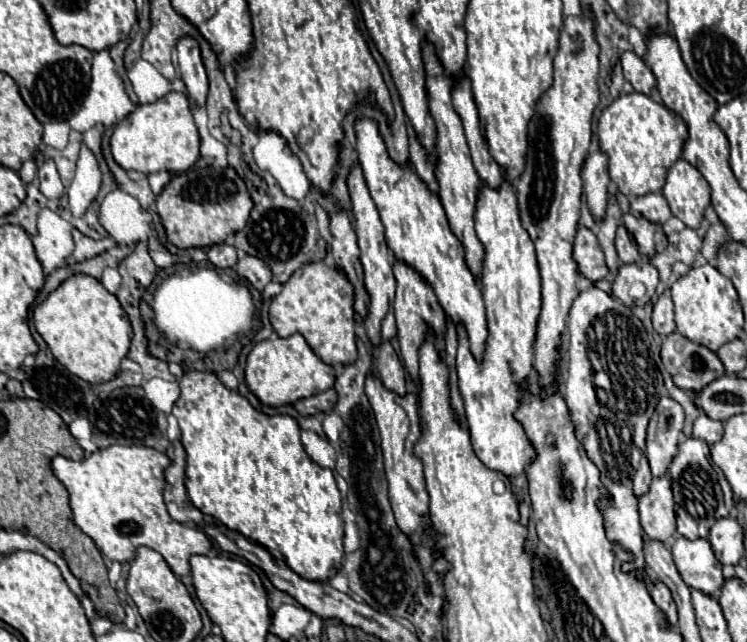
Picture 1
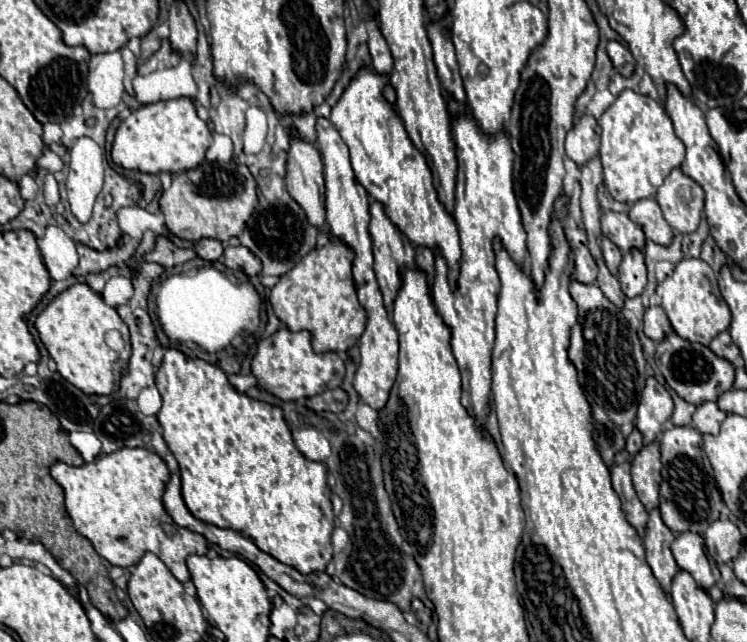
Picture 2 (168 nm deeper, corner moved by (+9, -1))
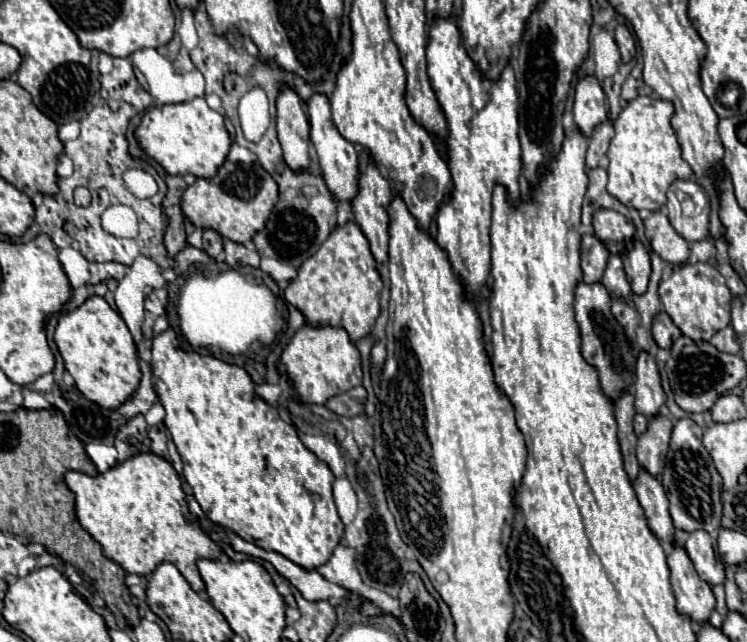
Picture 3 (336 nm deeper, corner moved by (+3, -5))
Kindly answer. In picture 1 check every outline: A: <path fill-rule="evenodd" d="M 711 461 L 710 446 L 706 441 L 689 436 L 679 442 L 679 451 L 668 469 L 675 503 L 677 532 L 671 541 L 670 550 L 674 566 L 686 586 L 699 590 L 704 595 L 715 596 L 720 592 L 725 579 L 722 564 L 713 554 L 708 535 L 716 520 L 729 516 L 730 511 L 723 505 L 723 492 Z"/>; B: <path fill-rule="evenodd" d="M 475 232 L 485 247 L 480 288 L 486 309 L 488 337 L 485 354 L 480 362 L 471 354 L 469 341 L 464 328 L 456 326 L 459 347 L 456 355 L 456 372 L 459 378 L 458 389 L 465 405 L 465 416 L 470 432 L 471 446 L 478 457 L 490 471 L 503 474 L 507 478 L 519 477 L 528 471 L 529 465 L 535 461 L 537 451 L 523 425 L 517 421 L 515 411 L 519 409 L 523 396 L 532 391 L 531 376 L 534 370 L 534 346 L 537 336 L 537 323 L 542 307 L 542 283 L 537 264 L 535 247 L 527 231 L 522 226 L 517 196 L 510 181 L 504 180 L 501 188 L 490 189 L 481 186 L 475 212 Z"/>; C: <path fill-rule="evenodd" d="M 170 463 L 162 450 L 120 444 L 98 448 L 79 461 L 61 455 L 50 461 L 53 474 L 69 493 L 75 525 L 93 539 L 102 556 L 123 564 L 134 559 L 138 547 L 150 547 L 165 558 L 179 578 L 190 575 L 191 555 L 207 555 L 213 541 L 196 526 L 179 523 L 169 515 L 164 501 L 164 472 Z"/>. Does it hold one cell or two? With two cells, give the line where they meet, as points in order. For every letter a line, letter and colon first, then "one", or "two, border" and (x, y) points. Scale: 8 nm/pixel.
A: two, border (677, 534), (682, 534), (691, 539), (707, 538)
B: one
C: one

